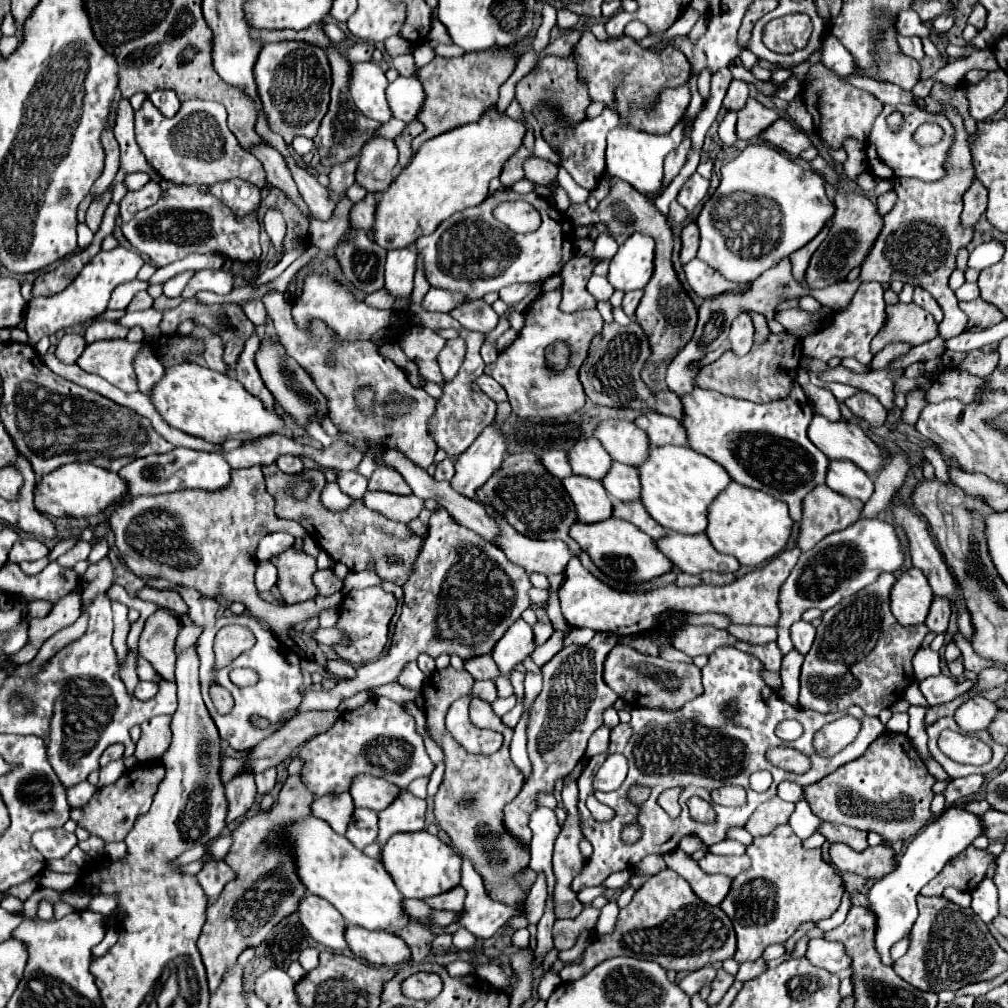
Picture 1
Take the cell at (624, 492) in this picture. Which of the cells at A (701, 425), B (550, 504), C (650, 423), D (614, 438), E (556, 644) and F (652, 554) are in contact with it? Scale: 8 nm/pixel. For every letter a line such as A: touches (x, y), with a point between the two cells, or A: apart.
A: apart
B: apart
C: apart
D: touches (624, 463)
E: apart
F: apart

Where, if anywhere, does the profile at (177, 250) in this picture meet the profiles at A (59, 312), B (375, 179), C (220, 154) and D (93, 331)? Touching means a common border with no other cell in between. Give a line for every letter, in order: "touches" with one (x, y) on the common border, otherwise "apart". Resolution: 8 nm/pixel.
A: touches (139, 253)
B: apart
C: touches (190, 184)
D: apart

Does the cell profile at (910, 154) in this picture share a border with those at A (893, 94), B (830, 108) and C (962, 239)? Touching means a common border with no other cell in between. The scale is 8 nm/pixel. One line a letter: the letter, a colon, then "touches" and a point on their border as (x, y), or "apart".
A: touches (905, 103)
B: touches (872, 123)
C: touches (945, 154)

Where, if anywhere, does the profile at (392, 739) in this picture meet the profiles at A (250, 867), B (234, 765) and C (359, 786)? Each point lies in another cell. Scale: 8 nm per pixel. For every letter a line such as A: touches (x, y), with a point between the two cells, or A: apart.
A: touches (306, 787)
B: touches (318, 734)
C: touches (374, 776)

